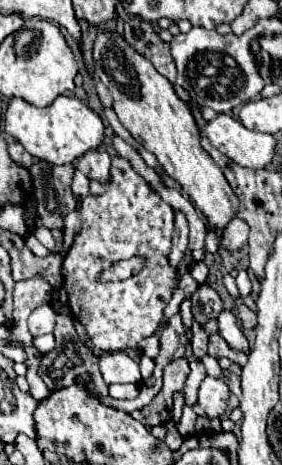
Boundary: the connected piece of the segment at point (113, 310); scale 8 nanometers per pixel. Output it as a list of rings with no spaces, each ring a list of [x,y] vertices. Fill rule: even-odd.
[[[122,157],[112,159],[110,181],[106,185],[106,193],[82,199],[80,221],[82,221],[82,229],[76,233],[74,243],[62,265],[64,287],[68,291],[68,307],[74,315],[74,319],[86,327],[90,341],[98,349],[124,351],[128,347],[136,347],[142,339],[154,335],[154,331],[158,329],[158,325],[164,317],[164,307],[172,299],[178,271],[188,271],[188,267],[194,265],[192,251],[186,251],[178,269],[170,265],[168,255],[172,249],[172,235],[174,235],[174,211]],[[130,257],[144,257],[144,267],[140,273],[136,273],[124,281],[100,281],[98,279],[104,269],[112,267],[114,263],[118,263],[122,259],[130,259]]]

